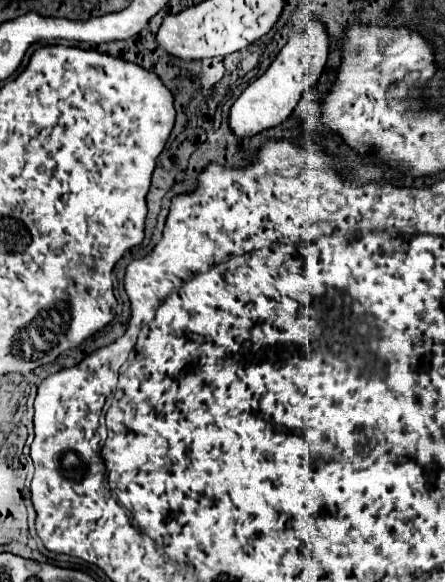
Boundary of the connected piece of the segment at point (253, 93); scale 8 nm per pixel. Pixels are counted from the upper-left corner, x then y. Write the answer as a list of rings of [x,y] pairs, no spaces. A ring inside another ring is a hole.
[[[312,20],[302,34],[292,36],[288,40],[288,44],[278,52],[278,56],[270,64],[270,68],[258,80],[254,80],[242,92],[242,96],[232,104],[230,114],[228,114],[228,124],[230,124],[232,134],[238,138],[240,148],[246,148],[246,142],[252,136],[280,126],[292,114],[302,94],[320,78],[326,58],[328,58],[326,28],[322,22]]]

